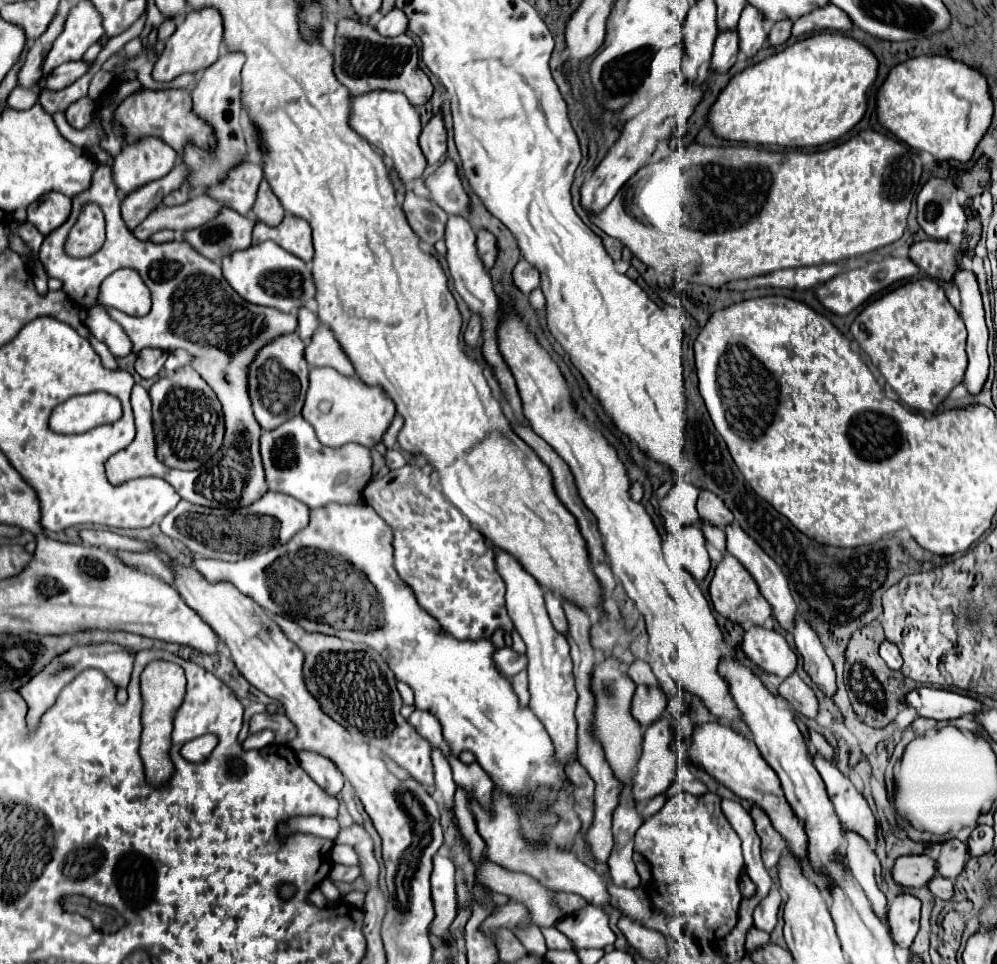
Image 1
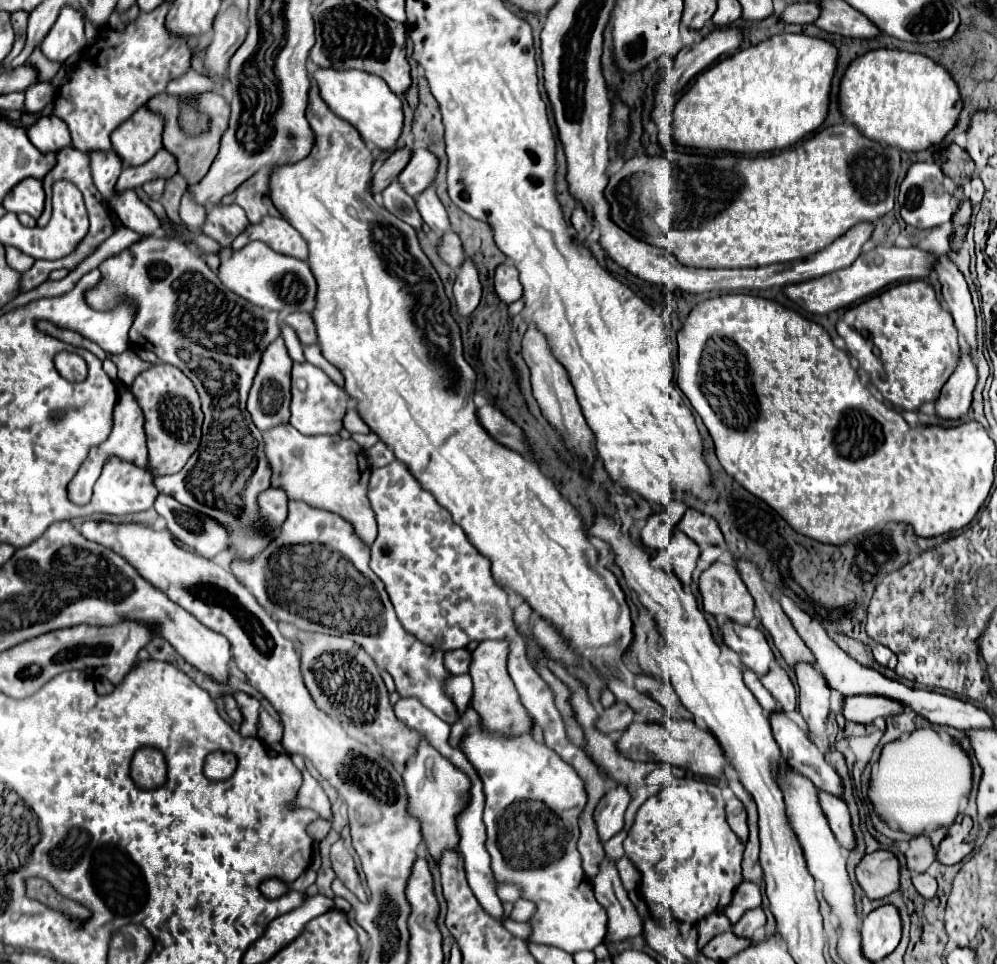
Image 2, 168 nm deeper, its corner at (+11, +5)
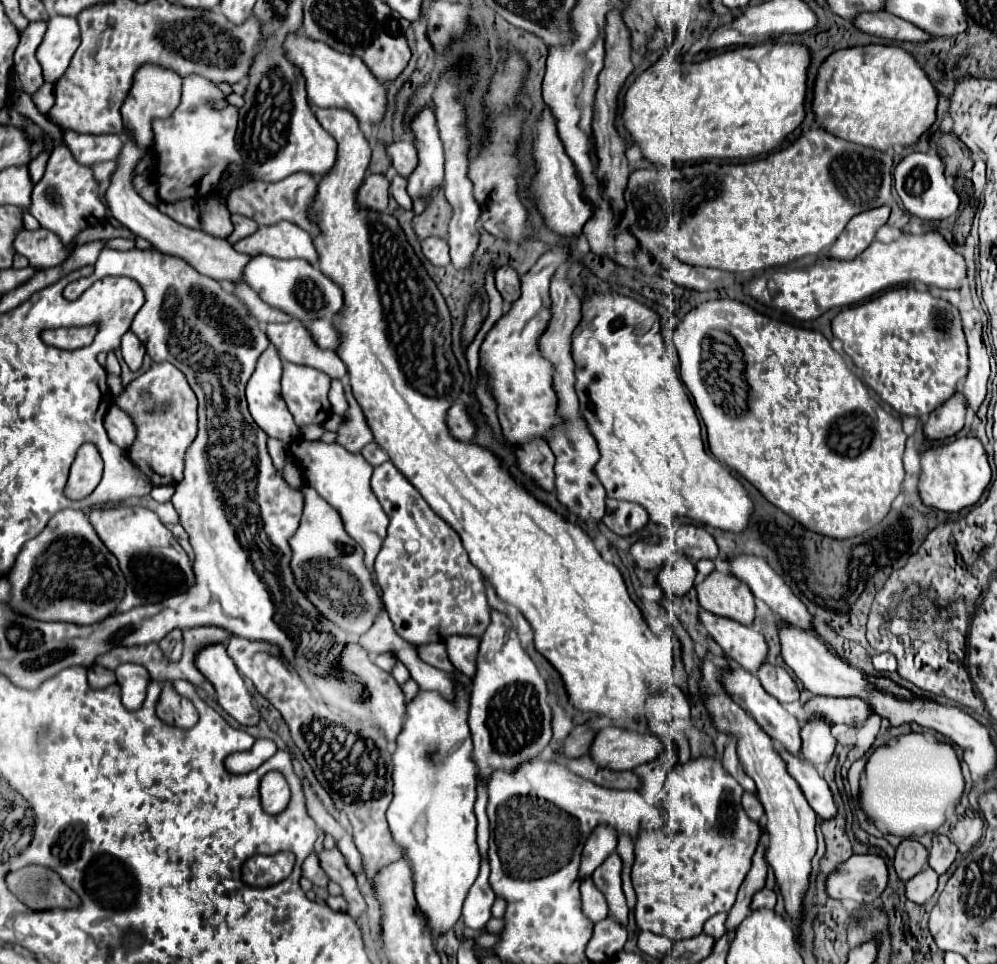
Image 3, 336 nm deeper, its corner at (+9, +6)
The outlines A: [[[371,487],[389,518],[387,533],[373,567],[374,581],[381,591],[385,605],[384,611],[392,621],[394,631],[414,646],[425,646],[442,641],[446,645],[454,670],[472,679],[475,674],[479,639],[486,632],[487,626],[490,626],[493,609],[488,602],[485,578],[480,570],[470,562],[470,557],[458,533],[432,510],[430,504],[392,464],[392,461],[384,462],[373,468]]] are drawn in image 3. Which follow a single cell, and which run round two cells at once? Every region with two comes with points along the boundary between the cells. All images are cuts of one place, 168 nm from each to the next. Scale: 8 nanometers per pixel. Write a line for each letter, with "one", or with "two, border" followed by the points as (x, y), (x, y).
A: two, border (479, 638), (451, 635), (445, 642)

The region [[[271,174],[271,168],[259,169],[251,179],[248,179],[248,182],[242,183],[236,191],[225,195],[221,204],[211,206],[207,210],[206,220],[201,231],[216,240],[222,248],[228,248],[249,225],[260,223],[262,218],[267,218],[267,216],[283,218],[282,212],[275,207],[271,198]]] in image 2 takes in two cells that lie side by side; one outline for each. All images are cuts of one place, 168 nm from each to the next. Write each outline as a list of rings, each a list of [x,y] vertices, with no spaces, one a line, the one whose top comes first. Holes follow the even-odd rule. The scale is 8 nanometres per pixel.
[[[271,168],[259,169],[248,182],[242,183],[236,191],[225,195],[221,205],[242,207],[250,224],[262,222],[267,216],[283,218],[282,212],[275,207],[271,198]]]
[[[214,205],[207,210],[203,233],[216,240],[222,248],[233,245],[233,241],[251,225],[242,207],[233,205]]]

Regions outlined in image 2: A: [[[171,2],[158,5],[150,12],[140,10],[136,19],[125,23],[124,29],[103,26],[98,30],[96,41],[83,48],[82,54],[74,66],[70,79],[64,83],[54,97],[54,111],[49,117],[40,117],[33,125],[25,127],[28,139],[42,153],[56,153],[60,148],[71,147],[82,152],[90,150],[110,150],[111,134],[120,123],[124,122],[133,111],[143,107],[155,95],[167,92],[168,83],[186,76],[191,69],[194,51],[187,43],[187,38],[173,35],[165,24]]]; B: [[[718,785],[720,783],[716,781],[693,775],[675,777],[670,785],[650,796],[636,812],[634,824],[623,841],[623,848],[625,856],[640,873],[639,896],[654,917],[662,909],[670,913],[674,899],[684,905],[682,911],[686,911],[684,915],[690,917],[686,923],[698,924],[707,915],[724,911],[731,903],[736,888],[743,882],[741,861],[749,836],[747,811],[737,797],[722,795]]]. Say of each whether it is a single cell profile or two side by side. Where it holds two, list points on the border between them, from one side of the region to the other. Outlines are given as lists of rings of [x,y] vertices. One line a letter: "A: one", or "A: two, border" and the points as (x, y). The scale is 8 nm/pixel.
A: two, border (52, 115), (59, 118), (67, 126), (72, 145)
B: two, border (727, 797), (724, 809), (726, 820), (729, 827), (744, 842)

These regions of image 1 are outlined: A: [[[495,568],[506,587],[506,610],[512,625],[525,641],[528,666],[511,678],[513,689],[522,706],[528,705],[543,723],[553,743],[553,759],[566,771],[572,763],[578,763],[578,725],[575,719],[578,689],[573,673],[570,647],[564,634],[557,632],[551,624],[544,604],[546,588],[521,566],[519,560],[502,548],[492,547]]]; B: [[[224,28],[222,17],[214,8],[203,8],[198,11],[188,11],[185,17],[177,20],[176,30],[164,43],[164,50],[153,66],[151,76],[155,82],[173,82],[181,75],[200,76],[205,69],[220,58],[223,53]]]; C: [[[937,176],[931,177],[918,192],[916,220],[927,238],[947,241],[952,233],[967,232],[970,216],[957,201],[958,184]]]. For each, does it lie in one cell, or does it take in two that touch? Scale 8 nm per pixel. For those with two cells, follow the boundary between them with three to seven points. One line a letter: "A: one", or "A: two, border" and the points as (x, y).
A: two, border (526, 670), (529, 692), (528, 705)
B: one
C: one

